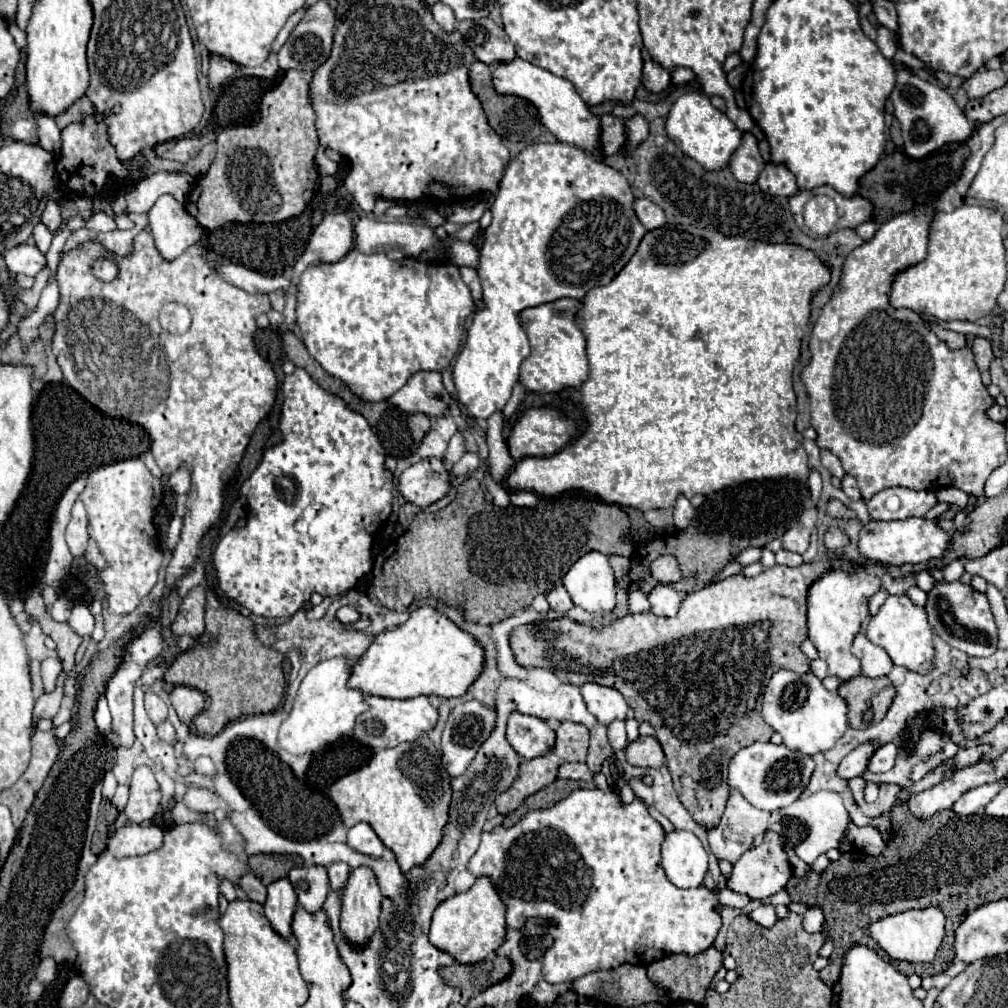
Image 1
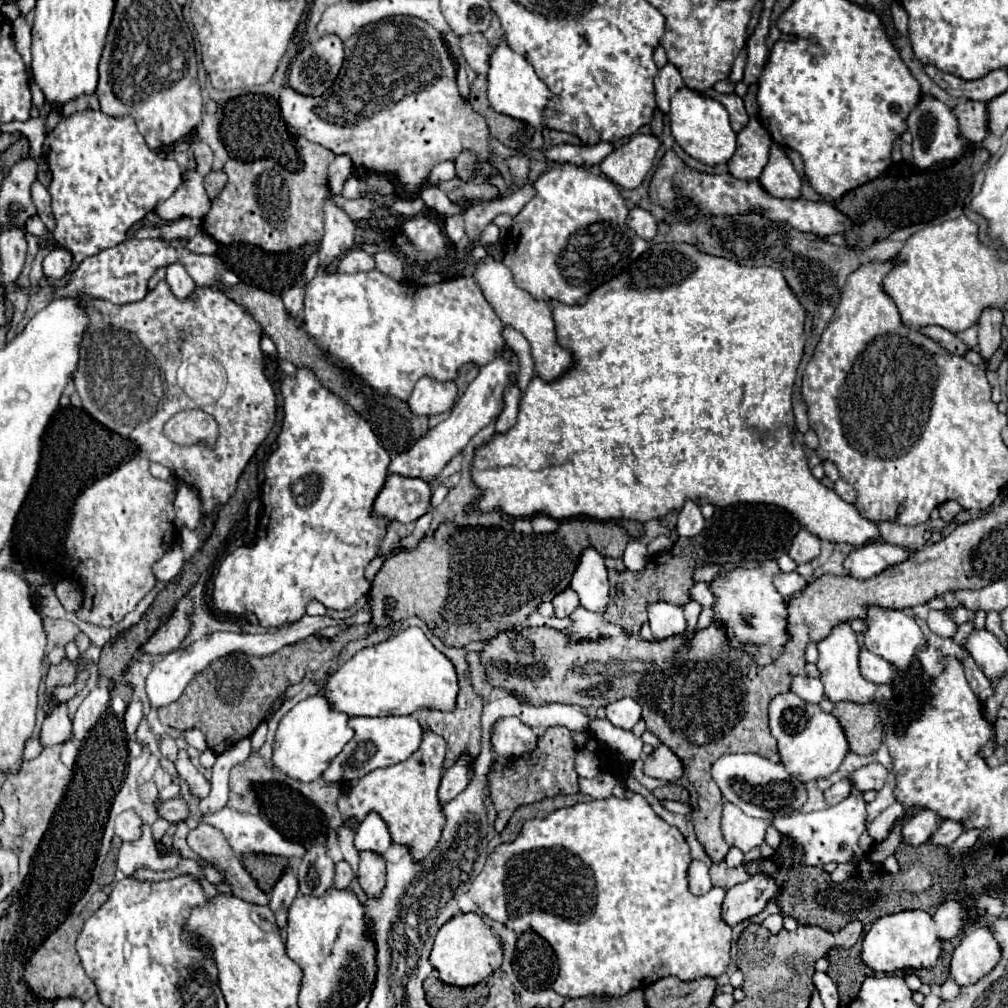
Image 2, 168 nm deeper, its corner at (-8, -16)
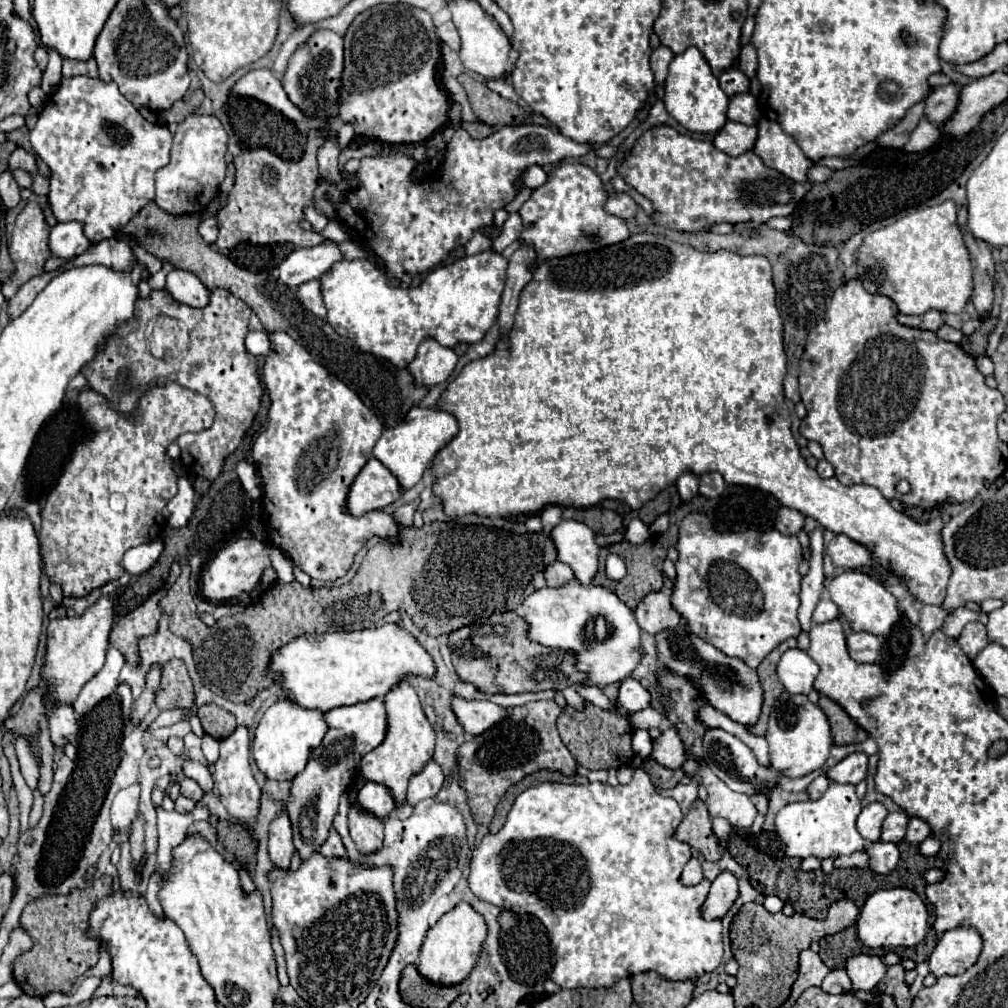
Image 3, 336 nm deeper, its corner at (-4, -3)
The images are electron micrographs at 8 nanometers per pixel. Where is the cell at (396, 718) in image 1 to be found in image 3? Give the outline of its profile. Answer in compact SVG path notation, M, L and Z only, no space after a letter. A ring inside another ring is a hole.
M380 697L348 707L330 709L328 713L324 713L324 721L328 723L328 731L322 743L310 751L306 769L292 779L286 807L292 821L294 847L298 849L302 859L308 859L326 841L332 819L338 811L340 795L350 785L362 755L378 747L378 743L382 743L386 735L386 709Z

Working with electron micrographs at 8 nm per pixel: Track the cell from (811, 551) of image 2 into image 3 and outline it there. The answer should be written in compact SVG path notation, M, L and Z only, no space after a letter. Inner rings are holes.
M780 507L776 513L776 529L784 535L798 535L804 527L804 515L790 507Z

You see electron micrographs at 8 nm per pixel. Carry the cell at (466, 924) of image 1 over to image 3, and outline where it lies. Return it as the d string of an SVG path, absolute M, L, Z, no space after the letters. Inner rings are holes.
M458 903L452 911L444 913L434 927L428 929L420 949L420 959L416 969L424 979L428 979L434 985L444 985L444 987L458 985L474 969L484 939L486 939L486 923L482 915L474 911L468 903Z

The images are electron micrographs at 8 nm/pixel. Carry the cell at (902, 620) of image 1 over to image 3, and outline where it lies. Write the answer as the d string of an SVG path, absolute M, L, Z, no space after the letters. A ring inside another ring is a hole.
M848 569L832 579L826 579L824 585L830 593L830 599L836 603L836 607L840 609L840 613L846 617L846 621L854 631L870 631L874 635L886 637L890 635L892 625L900 619L900 611L894 595L890 595L890 591L870 573L864 573L860 569Z

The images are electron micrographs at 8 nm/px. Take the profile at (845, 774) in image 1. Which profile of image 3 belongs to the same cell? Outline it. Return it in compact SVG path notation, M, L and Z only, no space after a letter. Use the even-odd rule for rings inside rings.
M820 775L820 777L816 777L816 779L808 785L806 793L808 793L810 799L820 799L820 797L824 795L824 791L828 789L828 785L830 785L828 777L826 777L826 775Z

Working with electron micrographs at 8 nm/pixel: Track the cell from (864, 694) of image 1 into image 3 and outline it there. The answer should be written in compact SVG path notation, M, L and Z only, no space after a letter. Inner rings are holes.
M820 697L818 707L824 711L824 715L830 721L832 727L832 739L836 745L848 745L848 743L862 743L868 739L868 733L858 727L842 707L838 707L828 697Z

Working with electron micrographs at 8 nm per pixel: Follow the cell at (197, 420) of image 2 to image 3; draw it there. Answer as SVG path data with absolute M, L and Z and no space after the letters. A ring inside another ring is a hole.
M178 383L148 389L138 401L138 415L132 419L114 411L108 399L92 389L80 391L78 407L86 425L90 427L90 433L76 443L56 487L50 491L42 509L42 527L38 535L44 573L48 575L50 583L58 583L62 587L64 597L84 597L92 589L118 579L124 573L120 565L122 555L130 547L158 539L160 531L164 529L162 507L166 507L166 503L174 497L178 481L166 449L182 433L202 431L214 421L214 407L210 407L210 401Z

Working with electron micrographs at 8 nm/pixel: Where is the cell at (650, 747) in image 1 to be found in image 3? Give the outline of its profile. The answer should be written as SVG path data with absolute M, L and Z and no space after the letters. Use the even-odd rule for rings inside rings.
M674 727L666 729L658 739L654 739L652 759L656 759L660 765L668 769L680 769L684 765L686 749Z

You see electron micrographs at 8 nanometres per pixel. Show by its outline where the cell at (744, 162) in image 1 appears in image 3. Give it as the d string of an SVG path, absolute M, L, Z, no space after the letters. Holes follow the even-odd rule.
M726 121L724 127L714 135L714 145L732 157L738 157L754 147L756 137L758 137L756 127L742 125L736 121Z

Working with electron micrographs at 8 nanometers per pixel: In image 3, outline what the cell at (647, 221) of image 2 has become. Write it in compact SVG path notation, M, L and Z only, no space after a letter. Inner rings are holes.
M614 191L614 193L608 195L608 201L606 201L604 209L606 209L606 213L616 215L620 219L632 219L638 211L638 205L634 203L634 199L628 193Z

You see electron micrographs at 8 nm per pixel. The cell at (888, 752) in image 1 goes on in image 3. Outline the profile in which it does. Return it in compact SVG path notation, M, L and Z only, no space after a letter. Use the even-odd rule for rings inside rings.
M852 753L840 763L836 763L832 769L828 769L828 779L834 783L860 783L866 777L866 767L868 767L868 757L862 753Z

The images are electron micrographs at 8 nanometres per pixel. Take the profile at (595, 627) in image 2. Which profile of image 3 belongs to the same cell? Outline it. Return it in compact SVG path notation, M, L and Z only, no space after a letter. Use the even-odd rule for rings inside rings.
M572 579L562 587L542 587L522 601L522 609L522 619L528 623L528 639L572 653L576 669L588 677L590 685L604 687L626 679L644 657L634 611L602 585L584 587L578 579Z

